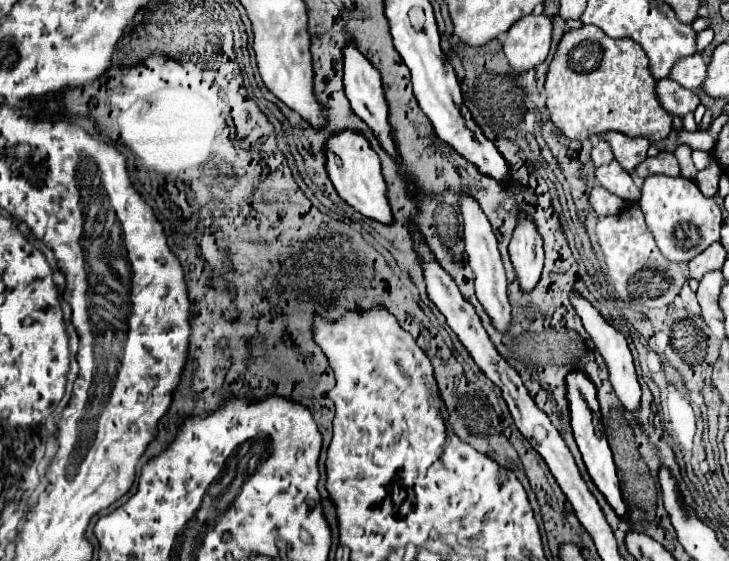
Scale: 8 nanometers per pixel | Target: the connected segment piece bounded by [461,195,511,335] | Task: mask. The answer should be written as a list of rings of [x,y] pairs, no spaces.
[[[469,195],[461,197],[461,215],[463,215],[463,221],[465,221],[465,251],[469,255],[469,265],[475,273],[477,299],[483,305],[485,313],[489,315],[491,325],[499,333],[505,335],[509,331],[509,325],[511,325],[511,305],[509,305],[509,297],[507,297],[507,277],[505,277],[505,269],[503,269],[501,255],[499,255],[499,249],[497,249],[497,239],[491,231],[487,217],[479,209],[477,201],[471,199]]]

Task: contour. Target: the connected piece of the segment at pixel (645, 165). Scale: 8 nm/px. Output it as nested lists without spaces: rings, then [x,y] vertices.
[[[661,151],[659,155],[655,155],[655,157],[649,157],[649,159],[645,159],[637,169],[635,169],[635,173],[639,175],[639,177],[647,177],[647,175],[667,175],[667,177],[679,177],[681,175],[681,171],[679,171],[679,163],[677,163],[677,159],[675,159],[675,155],[673,153],[665,153],[665,151]]]

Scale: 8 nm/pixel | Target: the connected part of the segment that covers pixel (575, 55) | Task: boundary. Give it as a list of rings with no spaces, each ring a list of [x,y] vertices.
[[[585,25],[581,29],[567,31],[557,47],[557,53],[549,65],[547,73],[547,107],[551,111],[551,121],[569,139],[587,139],[589,135],[603,135],[609,131],[619,131],[627,137],[647,137],[649,141],[667,139],[673,129],[673,117],[667,113],[655,93],[655,77],[649,71],[649,59],[645,51],[633,43],[633,39],[611,39],[595,25]]]

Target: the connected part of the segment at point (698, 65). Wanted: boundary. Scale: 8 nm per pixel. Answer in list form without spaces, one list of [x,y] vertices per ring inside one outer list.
[[[691,55],[681,59],[673,69],[671,69],[671,77],[673,81],[677,81],[679,85],[683,85],[685,89],[697,91],[703,85],[703,79],[707,77],[707,65],[703,63],[701,55]]]

